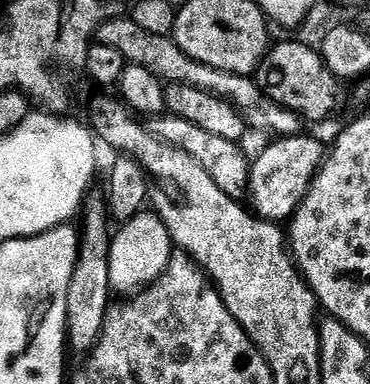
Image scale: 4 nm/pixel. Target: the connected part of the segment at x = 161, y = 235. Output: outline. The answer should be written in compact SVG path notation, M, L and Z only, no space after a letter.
M151 210L140 211L118 229L109 246L109 284L113 293L128 296L145 289L163 274L174 253L174 241L164 222Z

